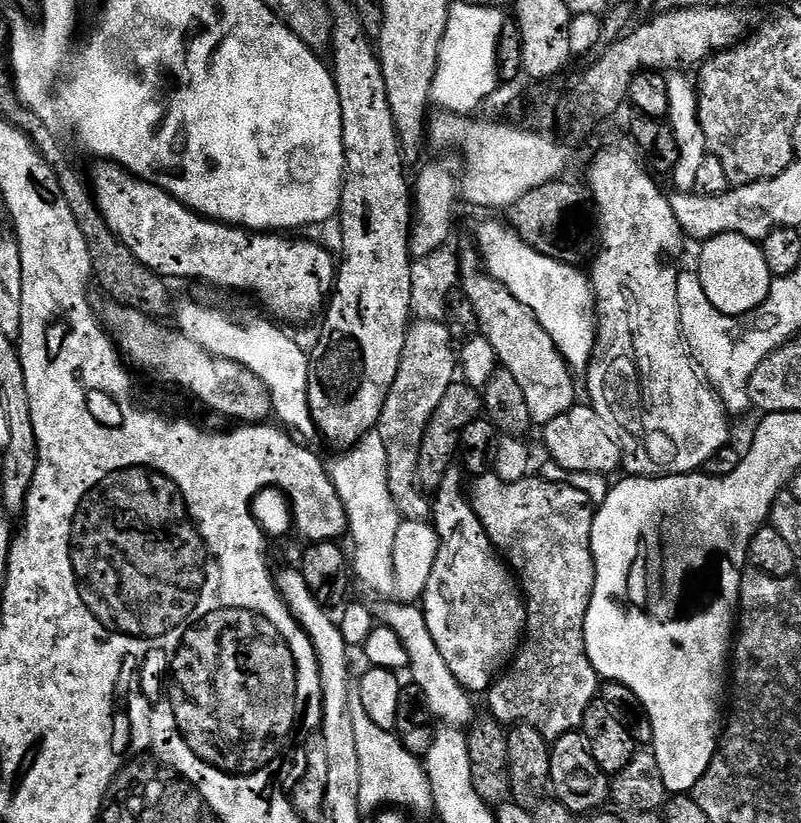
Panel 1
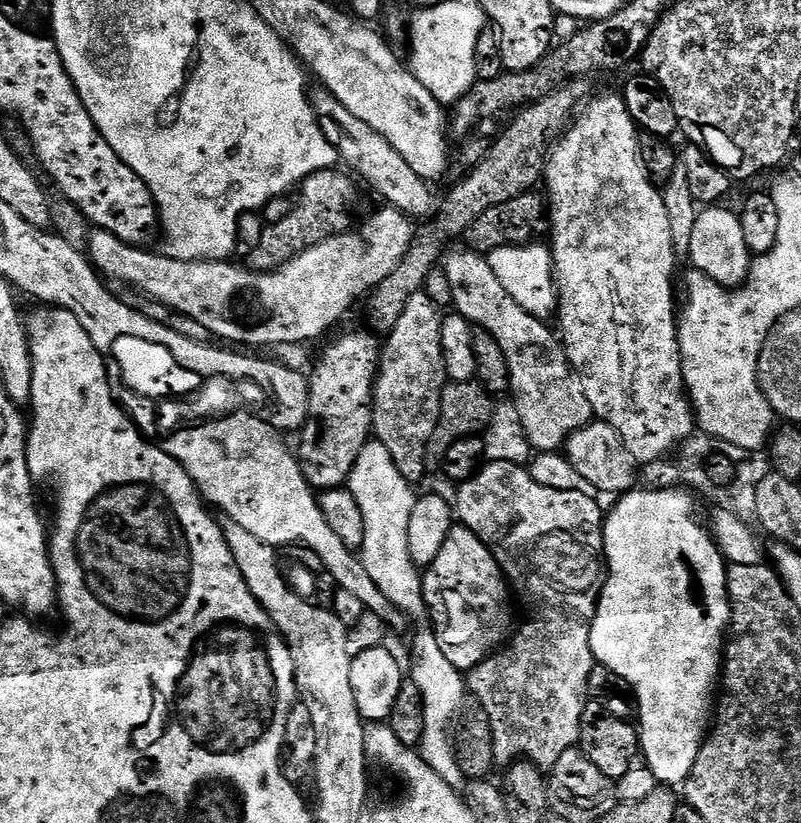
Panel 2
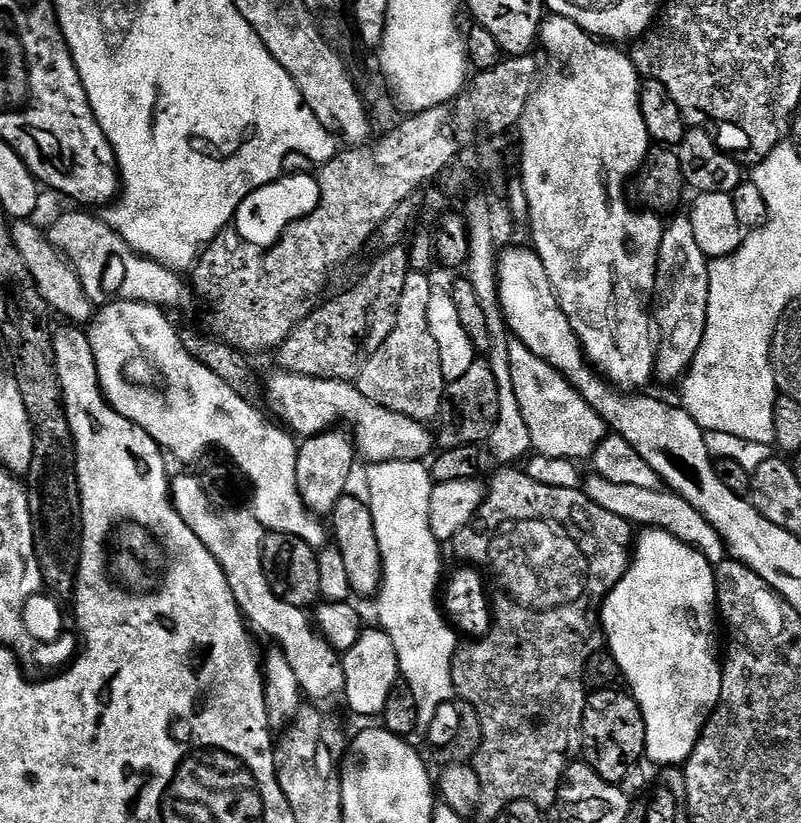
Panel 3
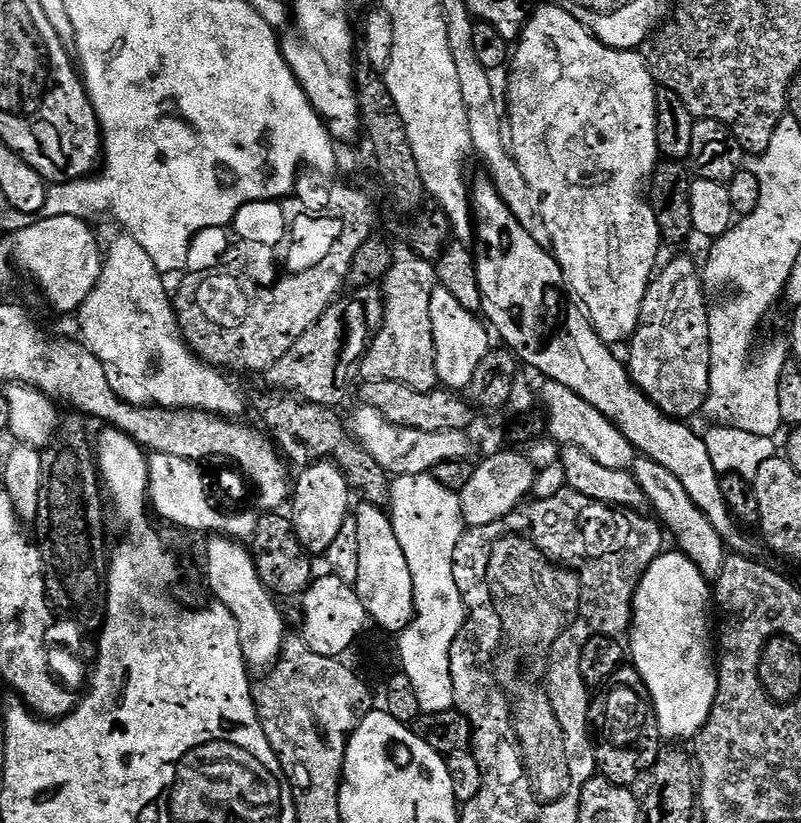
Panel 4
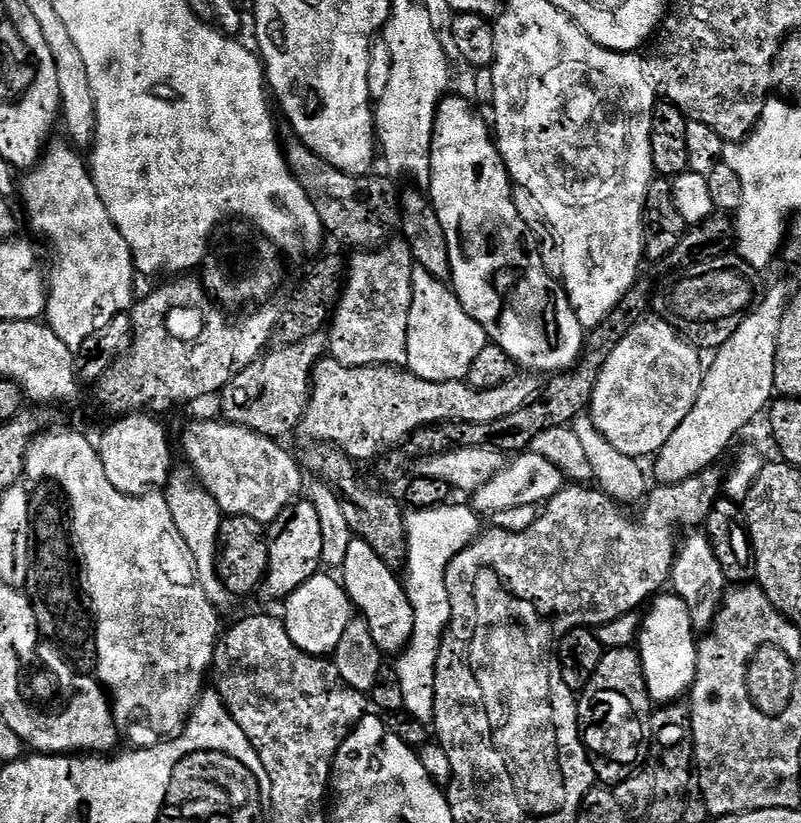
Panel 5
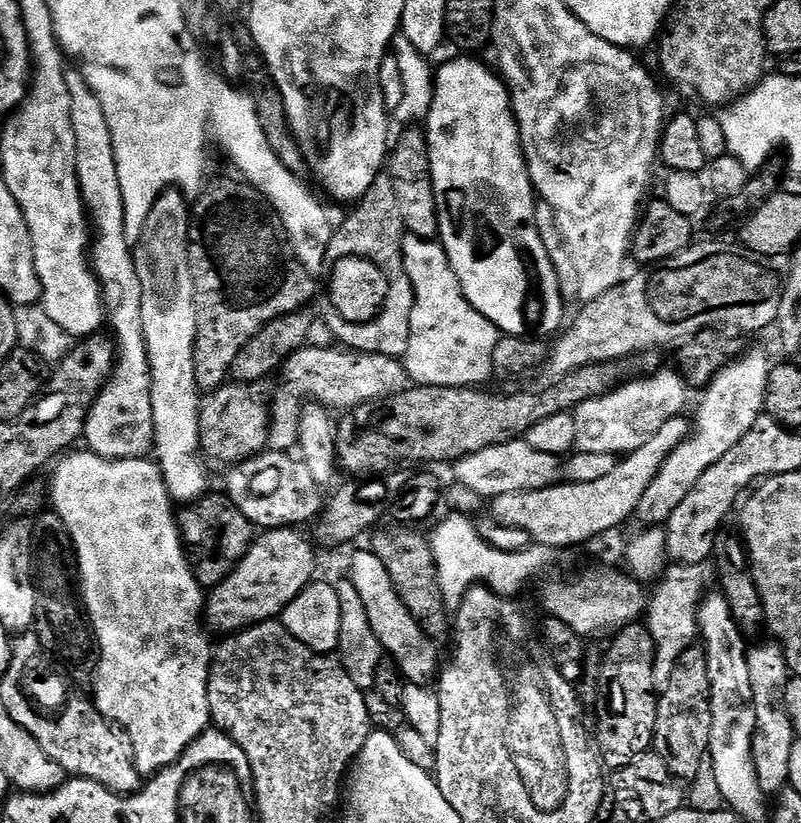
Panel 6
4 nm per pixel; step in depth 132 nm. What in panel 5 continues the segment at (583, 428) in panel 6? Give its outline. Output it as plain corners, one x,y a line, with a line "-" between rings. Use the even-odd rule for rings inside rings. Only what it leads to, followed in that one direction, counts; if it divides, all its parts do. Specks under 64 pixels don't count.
642,319
614,346
597,378
590,407
594,426
602,436
622,454
637,458
655,457
670,442
674,430
694,410
706,371
705,361
700,361
701,349
691,340
685,340
667,319
650,319

